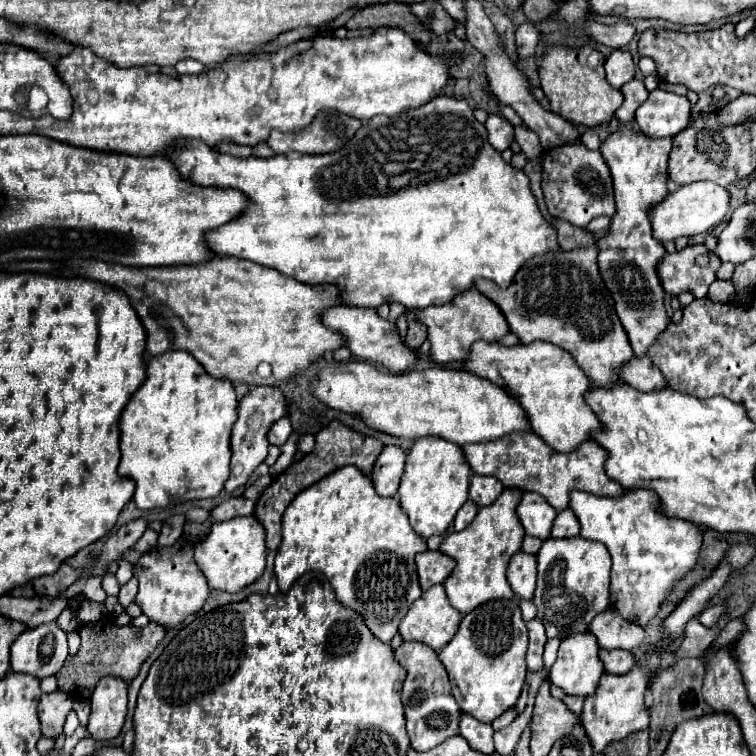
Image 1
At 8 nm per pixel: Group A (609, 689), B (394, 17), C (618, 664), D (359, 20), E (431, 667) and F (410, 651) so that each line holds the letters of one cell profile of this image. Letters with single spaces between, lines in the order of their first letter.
A
B D
C
E F

